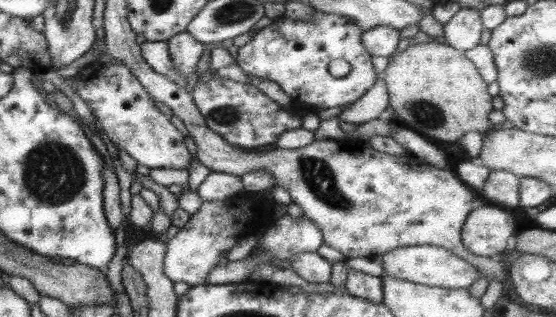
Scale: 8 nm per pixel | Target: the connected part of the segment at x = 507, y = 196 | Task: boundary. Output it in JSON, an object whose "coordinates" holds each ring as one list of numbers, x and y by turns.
{"coordinates":[[489,170,478,194,485,202,487,199,493,201,491,205,515,207,518,205,519,180,519,177,508,171]]}

